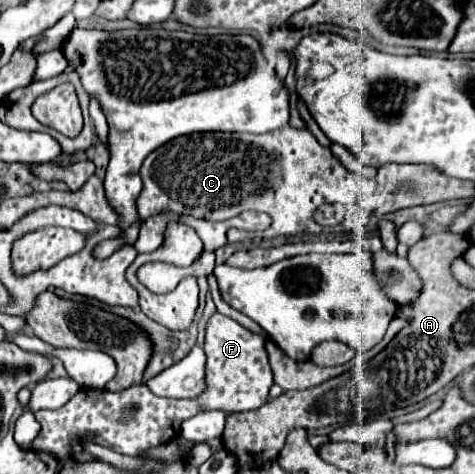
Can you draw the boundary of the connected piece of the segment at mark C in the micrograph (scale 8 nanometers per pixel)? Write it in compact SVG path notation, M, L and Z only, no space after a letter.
M283 126L267 134L197 132L197 134L173 138L145 158L141 166L141 178L143 178L143 188L145 188L141 196L137 198L141 220L149 218L151 214L157 214L159 210L193 214L195 218L205 218L205 220L215 220L215 222L233 218L245 210L267 212L271 216L273 222L265 232L239 230L237 234L237 230L231 228L227 232L229 242L243 242L247 238L257 238L257 236L273 238L273 236L291 236L291 234L301 234L301 232L319 232L321 226L313 218L319 206L323 204L349 206L349 204L355 204L357 198L361 198L363 194L369 194L375 188L375 180L367 180L347 170L331 154L329 148L323 148L313 138L309 130L297 130L293 126Z

